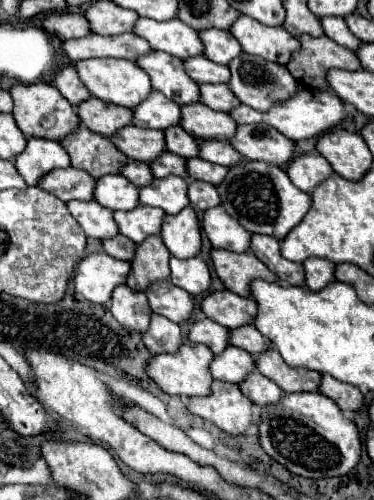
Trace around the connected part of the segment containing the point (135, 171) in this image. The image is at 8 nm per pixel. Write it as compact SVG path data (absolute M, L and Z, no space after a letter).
M131 160L131 164L127 164L121 174L123 174L125 178L129 178L133 184L137 184L139 188L151 184L151 180L155 178L149 164L145 164L145 162L135 162L135 160Z

